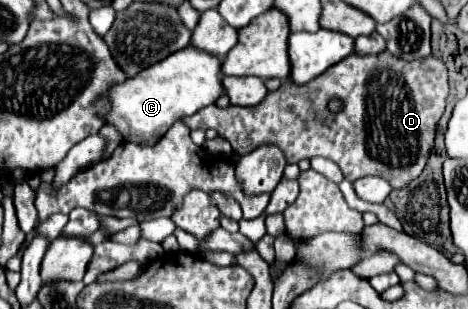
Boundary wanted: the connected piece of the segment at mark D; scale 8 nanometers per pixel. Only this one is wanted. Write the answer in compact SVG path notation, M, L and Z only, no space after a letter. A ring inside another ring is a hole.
M382 52L382 54L376 54L376 56L350 54L348 58L344 58L344 62L338 62L336 66L332 66L332 70L326 70L324 74L320 74L318 78L314 78L314 80L308 82L308 84L300 84L300 86L298 86L298 84L294 84L294 80L286 78L286 80L282 82L282 86L280 86L276 92L270 92L258 106L252 106L252 108L228 106L228 108L222 110L222 108L218 108L218 106L212 104L212 106L208 106L208 108L204 108L204 110L198 110L198 112L196 112L194 116L190 116L190 118L184 118L184 122L186 122L192 130L194 130L194 128L202 128L202 130L214 128L214 130L218 130L218 134L220 134L222 138L226 138L232 148L234 148L234 152L238 152L240 156L244 156L244 154L256 150L256 148L262 146L262 144L276 144L276 146L280 146L280 150L286 154L286 160L288 160L288 162L300 162L302 158L308 158L308 160L310 160L310 158L314 158L314 156L324 156L324 158L332 158L332 160L340 166L344 178L350 180L350 182L354 182L354 180L358 180L358 178L362 178L362 176L372 174L372 176L380 176L380 178L388 180L388 182L392 184L392 188L402 188L402 186L406 186L410 180L418 178L418 176L422 174L424 166L426 166L428 154L430 154L430 150L432 150L432 146L434 146L434 136L436 136L438 120L442 118L444 108L446 108L446 98L448 98L448 72L446 72L446 66L444 66L438 58L434 58L434 56L428 56L428 58L418 60L418 62L400 62L400 58L394 58L394 56L388 54L388 52ZM330 100L340 100L340 102L342 102L342 108L340 108L338 112L332 112L332 110L328 108Z

